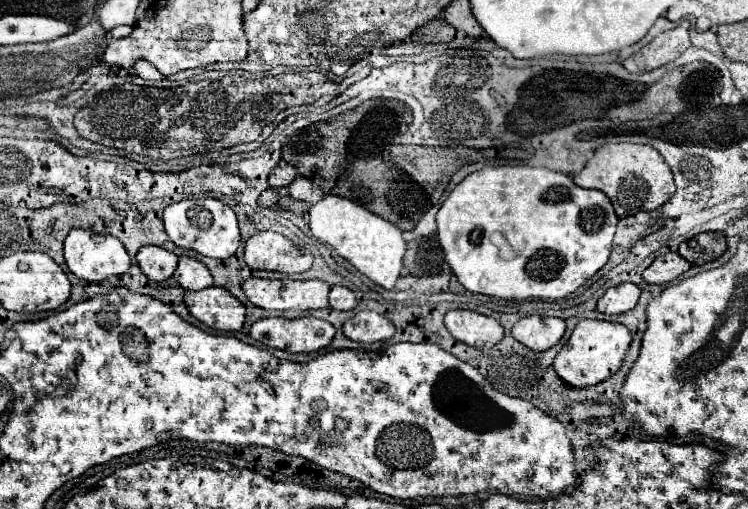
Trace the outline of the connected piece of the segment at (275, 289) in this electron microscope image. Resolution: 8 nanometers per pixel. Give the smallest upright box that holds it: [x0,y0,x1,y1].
[242,278,330,310]

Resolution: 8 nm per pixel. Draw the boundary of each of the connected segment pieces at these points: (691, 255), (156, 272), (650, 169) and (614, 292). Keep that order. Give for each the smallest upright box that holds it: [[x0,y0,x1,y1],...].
[[680,232,728,264],[136,246,178,282],[574,144,674,218],[598,282,640,314]]

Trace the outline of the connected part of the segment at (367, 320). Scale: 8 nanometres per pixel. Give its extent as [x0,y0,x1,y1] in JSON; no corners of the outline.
[344,310,396,344]

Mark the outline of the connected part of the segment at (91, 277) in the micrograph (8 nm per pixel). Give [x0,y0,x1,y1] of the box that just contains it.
[64,230,130,282]

